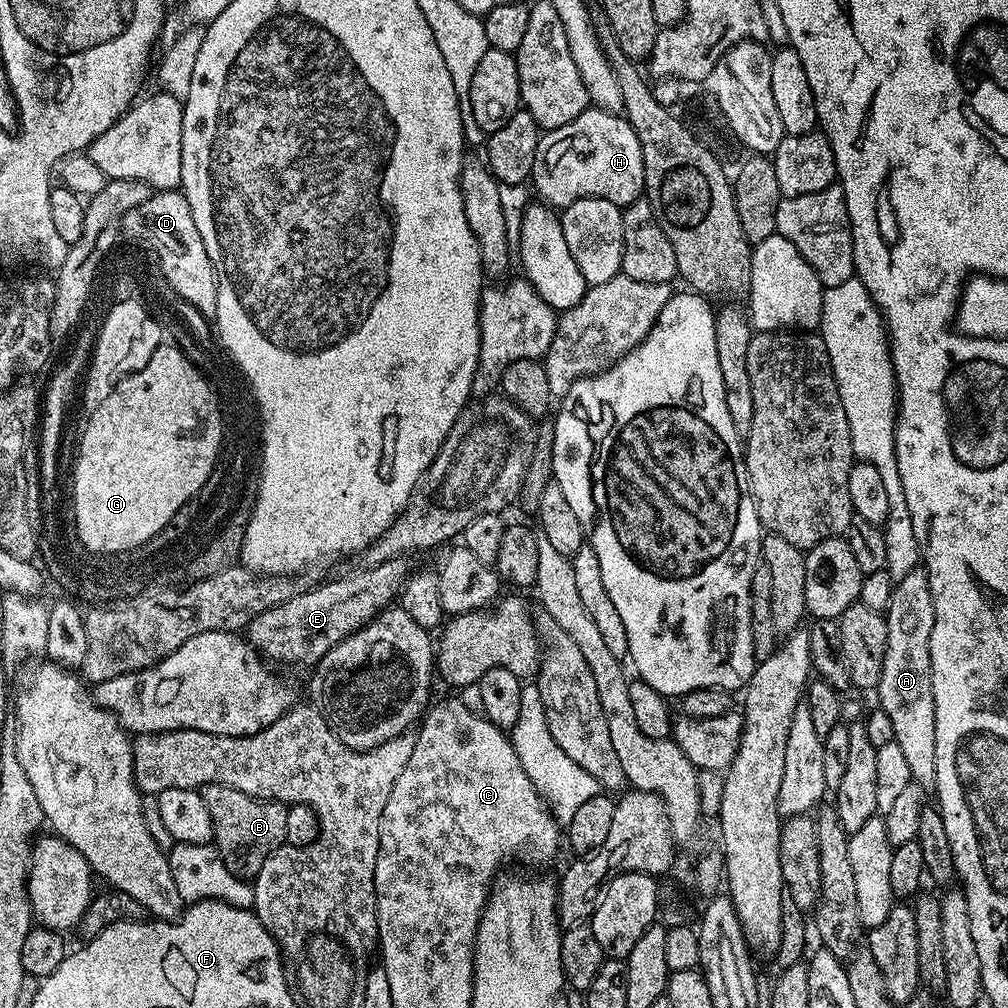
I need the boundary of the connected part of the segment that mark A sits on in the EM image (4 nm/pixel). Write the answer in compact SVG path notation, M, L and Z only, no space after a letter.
M914 567L910 570L910 574L906 574L906 578L895 581L886 619L888 622L886 658L882 664L878 708L886 714L886 718L890 718L890 726L894 726L894 741L902 748L913 781L928 790L935 785L938 774L938 742L934 730L934 686L930 662L930 630L934 630L934 598L930 594L930 578L923 567Z

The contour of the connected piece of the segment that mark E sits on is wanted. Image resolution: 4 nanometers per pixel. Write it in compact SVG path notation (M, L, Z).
M403 559L387 560L374 568L360 570L357 576L340 576L337 580L328 580L317 588L309 587L302 594L290 598L290 602L282 602L282 606L274 606L263 612L261 616L252 619L246 629L246 639L265 661L276 664L308 664L315 666L338 642L347 636L353 636L359 628L364 628L375 620L385 608L393 603L392 600L401 595L406 584Z

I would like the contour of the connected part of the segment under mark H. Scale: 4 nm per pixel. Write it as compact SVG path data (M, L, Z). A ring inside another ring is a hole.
M588 107L574 122L551 129L534 154L531 187L541 201L557 210L589 196L627 206L644 192L644 159L638 134L623 115Z

